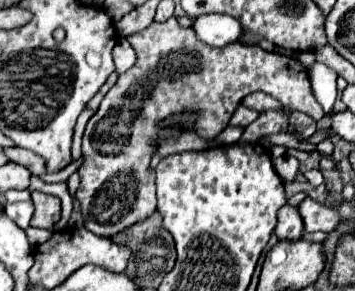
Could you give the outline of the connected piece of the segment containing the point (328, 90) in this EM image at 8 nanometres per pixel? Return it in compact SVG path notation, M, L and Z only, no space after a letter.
M314 63L308 69L308 73L310 73L314 95L318 103L324 107L324 115L330 115L334 101L336 101L336 77L338 75L324 63Z

